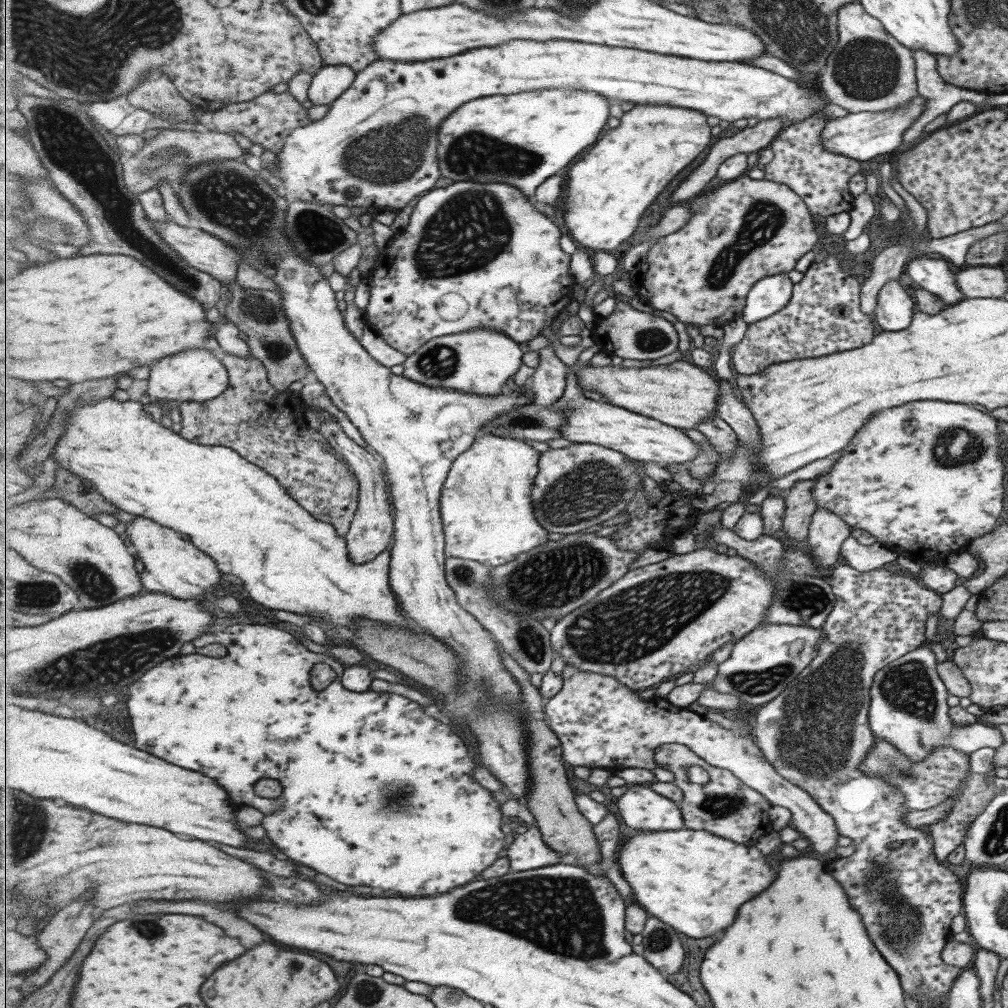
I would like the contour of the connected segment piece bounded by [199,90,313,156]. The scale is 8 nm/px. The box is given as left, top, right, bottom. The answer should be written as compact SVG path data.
M288 90L283 93L267 91L265 94L237 104L230 104L216 111L200 111L199 122L202 129L217 131L220 133L239 132L246 136L251 142L260 144L264 149L271 150L275 155L281 155L286 140L291 133L298 128L312 123L309 109L301 104Z

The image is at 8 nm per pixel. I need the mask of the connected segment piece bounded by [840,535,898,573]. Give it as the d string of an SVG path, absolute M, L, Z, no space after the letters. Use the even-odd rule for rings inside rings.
M849 535L841 543L840 555L844 558L847 566L860 573L880 568L885 562L895 560L898 553L883 547L877 542L868 546L861 545Z

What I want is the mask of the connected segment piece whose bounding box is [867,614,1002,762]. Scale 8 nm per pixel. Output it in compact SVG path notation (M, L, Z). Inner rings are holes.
M937 614L929 615L924 624L925 642L915 651L907 652L883 666L870 684L867 720L872 735L892 744L911 762L923 760L938 746L950 746L970 754L983 747L993 751L1002 743L1001 733L995 726L984 722L954 725L947 715L948 692L936 674L937 663L929 648L936 634L936 621Z

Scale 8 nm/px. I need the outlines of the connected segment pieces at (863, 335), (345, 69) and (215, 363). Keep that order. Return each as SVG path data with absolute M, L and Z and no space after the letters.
M827 255L820 262L812 262L803 273L799 282L792 284L792 294L786 306L759 322L748 326L743 340L734 348L732 366L737 373L751 376L777 363L789 360L813 359L827 356L847 349L859 348L867 344L873 336L870 314L863 314L860 308L860 283L855 276L841 271L839 260L834 255Z
M347 65L325 66L313 75L309 100L315 105L329 105L350 90L357 71Z
M197 348L191 352L181 352L179 356L167 356L167 360L161 360L159 364L152 366L148 378L148 396L155 398L167 398L168 400L180 400L181 402L205 402L221 396L229 386L229 374L227 368L219 358L213 356L211 350Z

